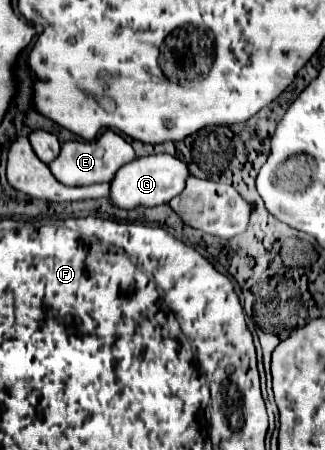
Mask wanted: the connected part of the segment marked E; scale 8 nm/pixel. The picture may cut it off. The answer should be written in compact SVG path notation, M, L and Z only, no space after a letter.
M106 130L92 142L64 142L60 156L54 162L50 162L50 170L66 186L88 186L96 182L112 182L116 170L120 170L134 158L136 154L130 142L126 142L120 134Z

